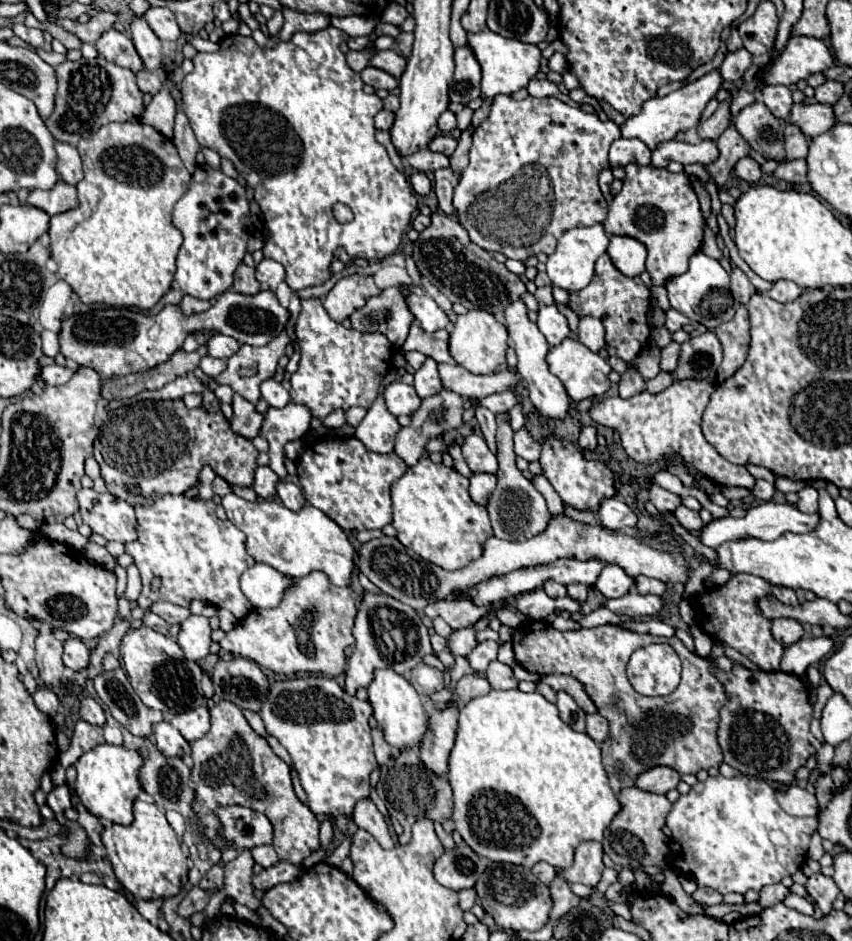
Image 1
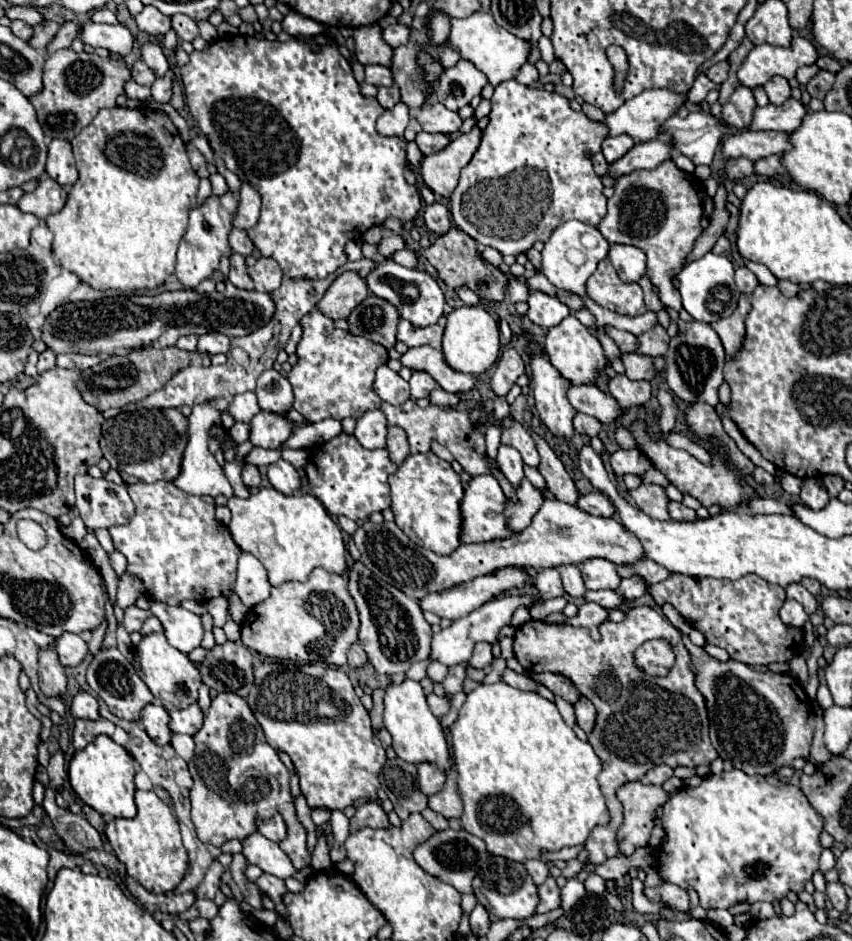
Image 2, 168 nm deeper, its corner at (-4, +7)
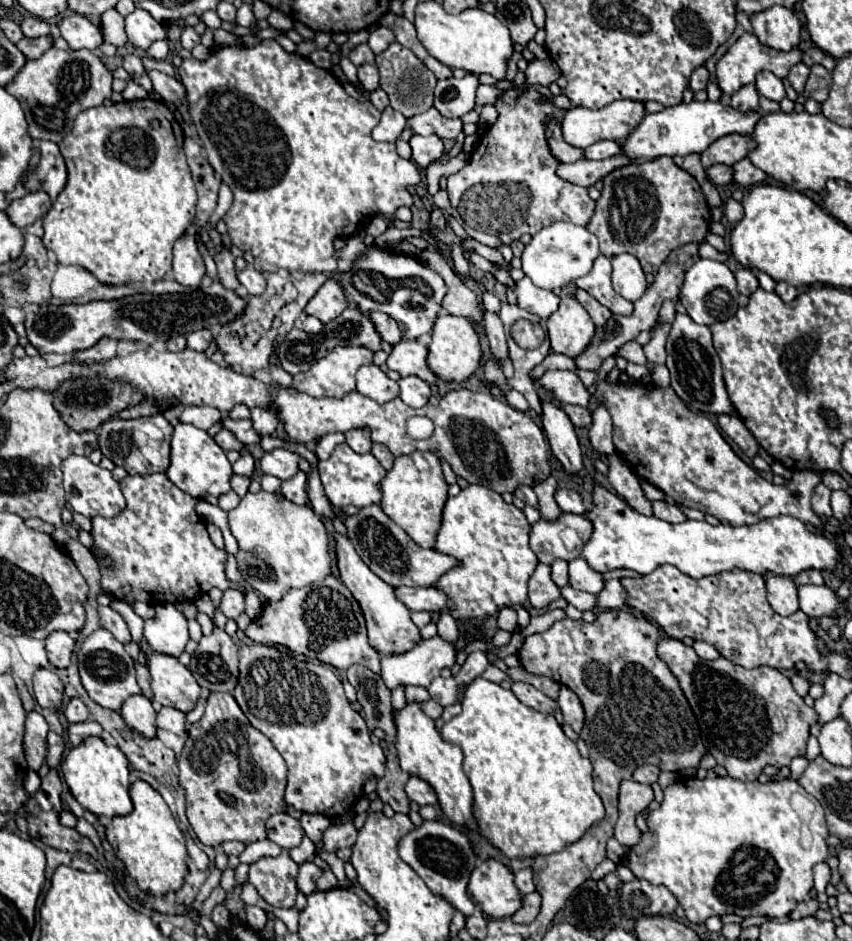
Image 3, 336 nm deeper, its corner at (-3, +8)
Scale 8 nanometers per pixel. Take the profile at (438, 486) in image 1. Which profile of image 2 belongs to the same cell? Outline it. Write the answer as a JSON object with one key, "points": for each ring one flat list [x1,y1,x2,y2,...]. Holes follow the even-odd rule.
{"points":[[434,452,408,456,400,468,390,476,394,522,418,546,428,548,440,556,450,556,462,540,458,540,458,504,462,502,464,486,450,462,438,458]]}

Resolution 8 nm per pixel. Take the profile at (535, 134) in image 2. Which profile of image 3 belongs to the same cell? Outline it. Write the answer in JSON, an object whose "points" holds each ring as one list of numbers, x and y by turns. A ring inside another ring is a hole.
{"points":[[509,89,503,97,499,97,499,101,495,103,499,111,495,125,479,139,467,165,459,173,449,175,447,193,455,219,463,225,463,229,471,239,495,249,501,245,509,245,513,239,519,239,523,233,535,235,539,229,555,221,569,221,585,227,595,211,595,201,589,199,585,187,567,183,555,175,559,161,551,155,547,147,545,123,551,117,555,117,561,123,565,111,553,107,551,103,539,103,537,97,539,97,537,91,527,91,519,95,519,89]]}

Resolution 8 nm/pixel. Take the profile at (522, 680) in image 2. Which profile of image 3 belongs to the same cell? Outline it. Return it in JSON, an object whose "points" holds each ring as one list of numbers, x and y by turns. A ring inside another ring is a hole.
{"points":[[513,681,513,687,511,691,517,695,517,699,521,703,525,703,527,707,535,709,535,711,541,711,545,715,555,715,555,709,557,709,557,703,553,699,549,699,547,695,543,695,539,689,535,689,533,685,527,685,527,683,519,683,519,681]]}

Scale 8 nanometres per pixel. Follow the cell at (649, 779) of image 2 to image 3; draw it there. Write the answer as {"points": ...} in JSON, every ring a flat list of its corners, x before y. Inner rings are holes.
{"points":[[641,765,637,767,637,771,633,771,633,781,637,783,655,783,659,777,659,767,655,765]]}

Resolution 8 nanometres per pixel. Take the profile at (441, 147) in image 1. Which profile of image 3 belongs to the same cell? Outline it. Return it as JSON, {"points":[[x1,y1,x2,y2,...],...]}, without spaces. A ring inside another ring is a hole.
{"points":[[413,135,409,145,413,149,413,161,423,169,443,155,443,141,437,135]]}

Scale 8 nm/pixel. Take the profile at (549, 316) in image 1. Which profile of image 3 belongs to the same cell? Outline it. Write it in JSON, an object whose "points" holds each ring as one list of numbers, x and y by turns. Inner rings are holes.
{"points":[[523,277,521,281,515,283,515,293,517,305,541,319,547,319,559,307,559,297,553,291,539,289,537,285,533,285,529,277]]}

